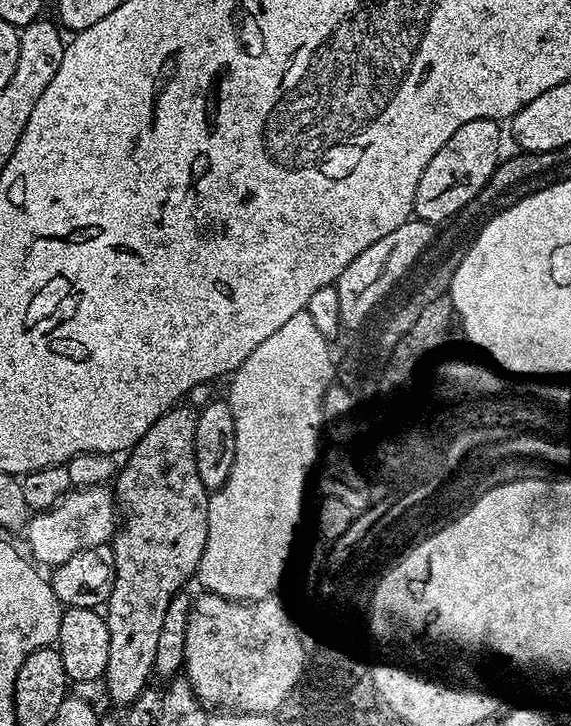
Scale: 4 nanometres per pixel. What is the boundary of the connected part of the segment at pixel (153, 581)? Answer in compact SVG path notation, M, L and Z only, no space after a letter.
M177 406L171 408L169 412L164 412L162 418L158 418L158 422L154 422L154 426L150 426L150 430L146 430L146 434L142 434L139 442L127 453L128 461L119 465L118 471L114 477L114 495L118 505L118 512L122 519L119 521L116 529L116 535L112 537L110 543L112 553L114 554L114 590L110 590L110 598L106 605L106 619L108 629L110 630L110 659L106 662L106 670L102 677L103 687L106 689L106 696L109 696L116 704L124 704L123 706L131 706L136 699L144 693L144 689L149 687L150 681L153 679L154 673L154 650L158 650L158 633L162 631L162 622L166 619L166 609L170 607L170 598L174 598L174 594L180 592L184 587L184 583L188 579L197 575L200 559L206 550L206 538L208 537L208 498L209 489L202 486L202 478L198 478L198 466L194 462L194 426L196 425L197 409L192 406Z

